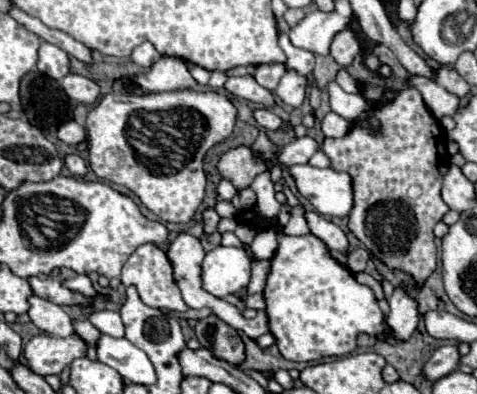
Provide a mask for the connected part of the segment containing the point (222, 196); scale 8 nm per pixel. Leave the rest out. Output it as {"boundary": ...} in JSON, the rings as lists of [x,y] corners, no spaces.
{"boundary":[[[222,179],[217,187],[217,202],[231,202],[231,198],[233,198],[235,194],[237,194],[235,186],[233,186],[233,184],[231,184],[228,180]]]}

